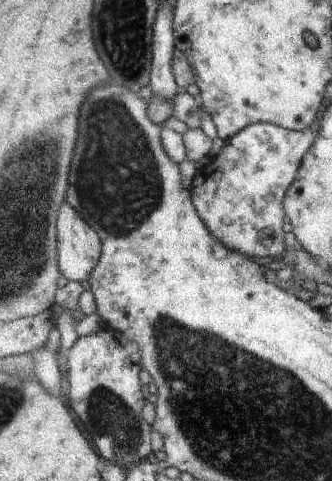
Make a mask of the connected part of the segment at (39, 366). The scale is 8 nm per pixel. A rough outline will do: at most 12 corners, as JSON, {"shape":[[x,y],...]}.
{"shape":[[45,347],[31,352],[35,375],[61,394],[60,358]]}

